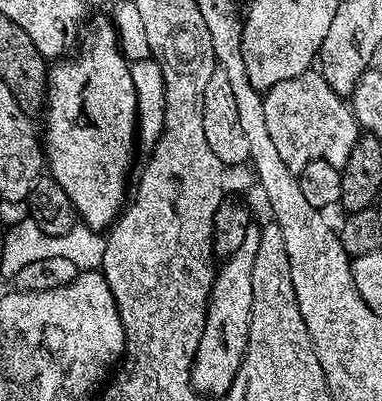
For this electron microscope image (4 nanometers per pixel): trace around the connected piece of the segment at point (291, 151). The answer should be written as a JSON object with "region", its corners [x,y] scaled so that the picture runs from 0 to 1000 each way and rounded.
{"region":[[[825,172],[804,175],[767,197],[720,207],[709,222],[696,224],[688,264],[704,347],[720,359],[746,411],[775,436],[809,404],[848,401],[893,416],[914,397],[914,377],[924,377],[945,339],[940,307],[929,299],[929,284],[919,279],[916,259],[890,242],[882,227],[872,227],[872,217],[851,207],[843,182]]]}

